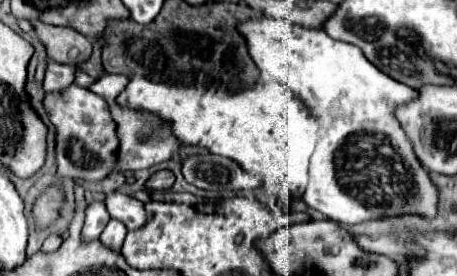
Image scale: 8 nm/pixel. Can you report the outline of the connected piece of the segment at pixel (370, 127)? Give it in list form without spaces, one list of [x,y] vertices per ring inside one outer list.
[[[271,17],[241,23],[237,29],[247,39],[249,53],[257,67],[293,91],[309,109],[309,115],[317,115],[319,119],[319,141],[311,157],[309,185],[303,195],[303,201],[311,209],[323,213],[327,219],[333,219],[339,225],[357,225],[371,219],[401,215],[419,215],[427,221],[437,217],[439,189],[431,181],[429,171],[419,165],[413,143],[407,139],[407,133],[403,133],[403,127],[395,115],[399,105],[419,99],[417,89],[383,75],[365,59],[359,47],[335,41],[325,31],[289,25],[287,21]]]

